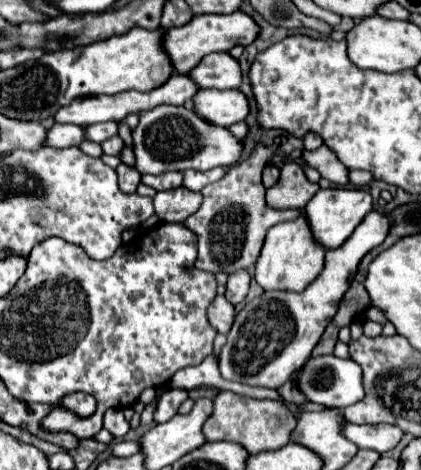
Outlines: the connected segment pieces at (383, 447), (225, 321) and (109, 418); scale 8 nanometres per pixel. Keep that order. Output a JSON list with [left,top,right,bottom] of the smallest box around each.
[[345,422,403,454],[207,296,235,334],[103,408,129,438]]

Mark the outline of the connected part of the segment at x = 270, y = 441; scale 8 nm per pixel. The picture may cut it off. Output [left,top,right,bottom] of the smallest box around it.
[203,392,297,454]

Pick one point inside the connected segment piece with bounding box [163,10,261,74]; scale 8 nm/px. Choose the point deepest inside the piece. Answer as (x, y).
(186, 45)

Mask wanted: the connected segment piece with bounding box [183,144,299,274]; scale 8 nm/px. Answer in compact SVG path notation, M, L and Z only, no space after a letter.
M257 144L255 150L241 162L237 162L229 172L209 184L203 194L203 204L199 212L189 216L183 226L189 228L197 236L197 260L195 266L209 274L217 274L219 270L225 274L233 274L237 270L249 270L255 266L265 232L285 220L297 218L299 210L273 210L265 204L265 186L261 184L261 170L271 158L273 146Z

